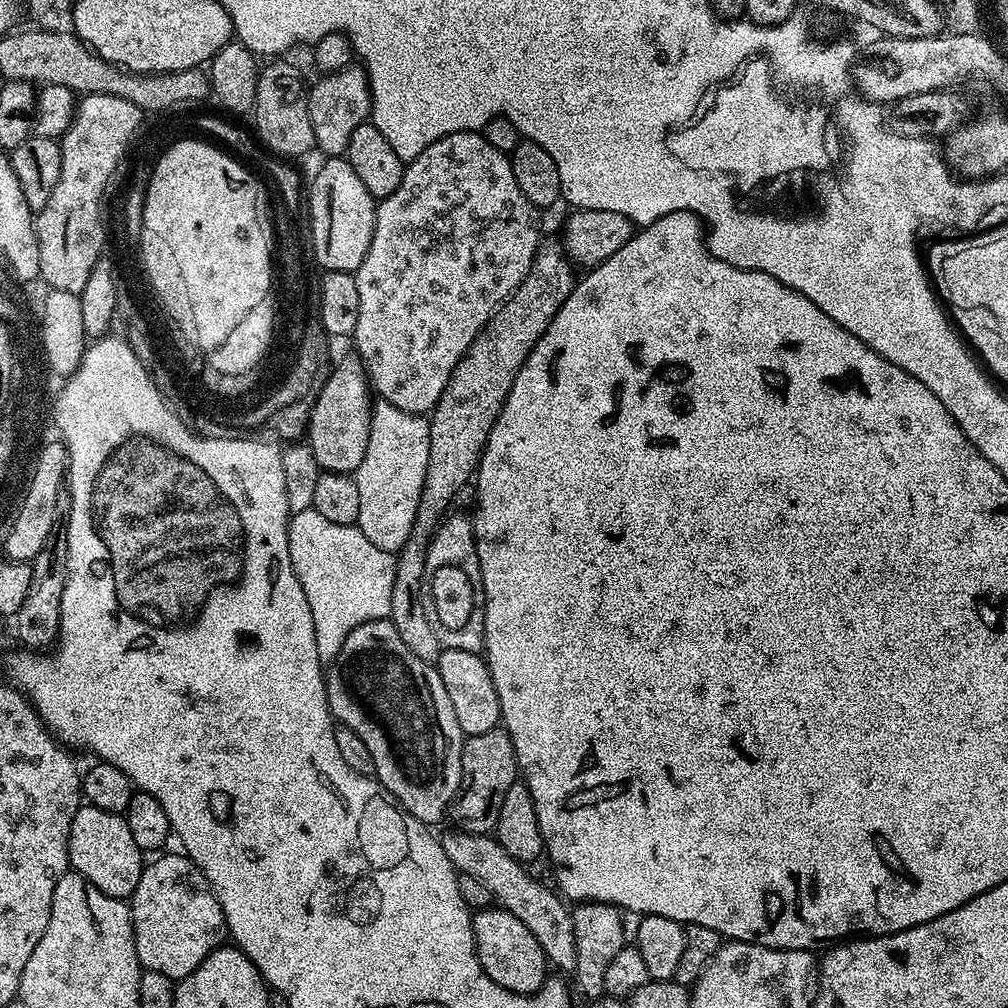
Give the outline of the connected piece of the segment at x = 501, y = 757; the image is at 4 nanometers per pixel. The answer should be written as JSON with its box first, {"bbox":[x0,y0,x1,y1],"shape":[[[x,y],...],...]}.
{"bbox":[450,726,518,835],"shape":[[[497,726],[484,734],[474,734],[465,739],[462,746],[462,778],[452,799],[450,820],[461,832],[474,835],[491,833],[498,822],[498,810],[502,810],[502,798],[506,790],[518,783],[518,769],[514,742],[503,727]]]}

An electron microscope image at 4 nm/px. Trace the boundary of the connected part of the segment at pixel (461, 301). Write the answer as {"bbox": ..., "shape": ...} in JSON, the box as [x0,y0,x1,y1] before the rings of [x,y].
{"bbox":[354,132,542,417],"shape":[[[459,132],[438,138],[438,142],[426,146],[418,158],[407,161],[402,182],[398,182],[398,190],[376,205],[370,250],[366,250],[362,266],[358,266],[354,273],[358,282],[358,326],[354,333],[354,352],[379,399],[392,403],[412,416],[423,417],[431,413],[442,390],[446,390],[446,382],[450,382],[450,374],[454,374],[454,366],[458,366],[474,338],[484,329],[489,318],[504,305],[522,278],[526,278],[530,266],[536,261],[536,251],[542,243],[540,220],[536,216],[539,216],[536,207],[529,202],[526,194],[522,194],[522,190],[518,190],[511,159],[505,153],[494,150],[494,146],[490,146],[490,142],[486,142],[480,132]]]}

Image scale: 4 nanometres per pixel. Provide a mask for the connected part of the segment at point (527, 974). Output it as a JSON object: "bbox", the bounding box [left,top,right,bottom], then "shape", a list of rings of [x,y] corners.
{"bbox":[472,906,550,996],"shape":[[[499,906],[481,908],[473,915],[472,929],[478,962],[486,975],[514,994],[530,996],[549,979],[550,963],[534,934],[514,914]]]}

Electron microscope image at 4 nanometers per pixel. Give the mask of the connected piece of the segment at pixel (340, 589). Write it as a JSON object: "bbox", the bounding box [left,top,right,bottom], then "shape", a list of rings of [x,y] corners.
{"bbox":[289,507,397,661],"shape":[[[314,507],[289,517],[290,560],[306,590],[310,614],[314,618],[314,642],[318,642],[321,661],[336,659],[348,633],[367,620],[382,620],[391,614],[397,557],[378,550],[356,524],[330,522]]]}

